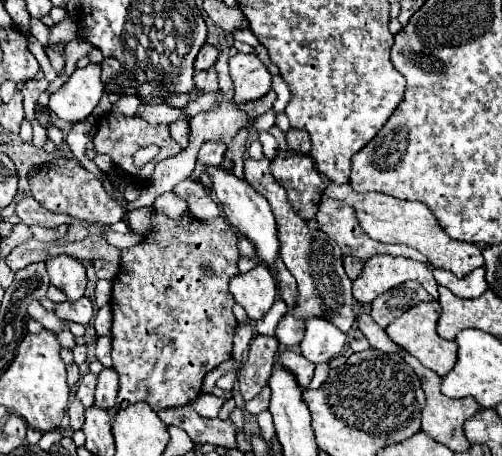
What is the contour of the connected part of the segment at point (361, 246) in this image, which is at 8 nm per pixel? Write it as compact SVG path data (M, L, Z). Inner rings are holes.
M323 199L319 203L319 209L317 209L317 229L321 229L323 233L327 233L339 247L345 255L353 255L361 261L367 261L375 255L401 255L401 257L409 257L409 259L415 259L415 261L421 261L425 265L429 265L429 259L425 255L421 255L419 251L407 247L407 245L387 245L387 243L379 243L379 241L373 241L371 237L367 237L367 233L363 233L357 217L355 217L355 211L349 207L349 205L343 205L341 201L335 201L335 199Z

